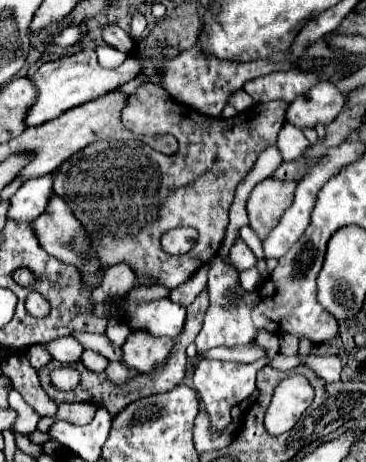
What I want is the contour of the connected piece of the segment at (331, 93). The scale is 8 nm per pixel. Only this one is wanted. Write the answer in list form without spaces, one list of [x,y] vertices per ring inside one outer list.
[[[320,82],[320,84],[316,84],[306,96],[298,96],[298,98],[290,104],[286,118],[288,118],[288,122],[290,122],[292,126],[296,126],[296,128],[314,128],[316,124],[328,126],[328,124],[342,112],[342,108],[346,106],[346,102],[348,102],[348,94],[340,92],[332,82]]]

